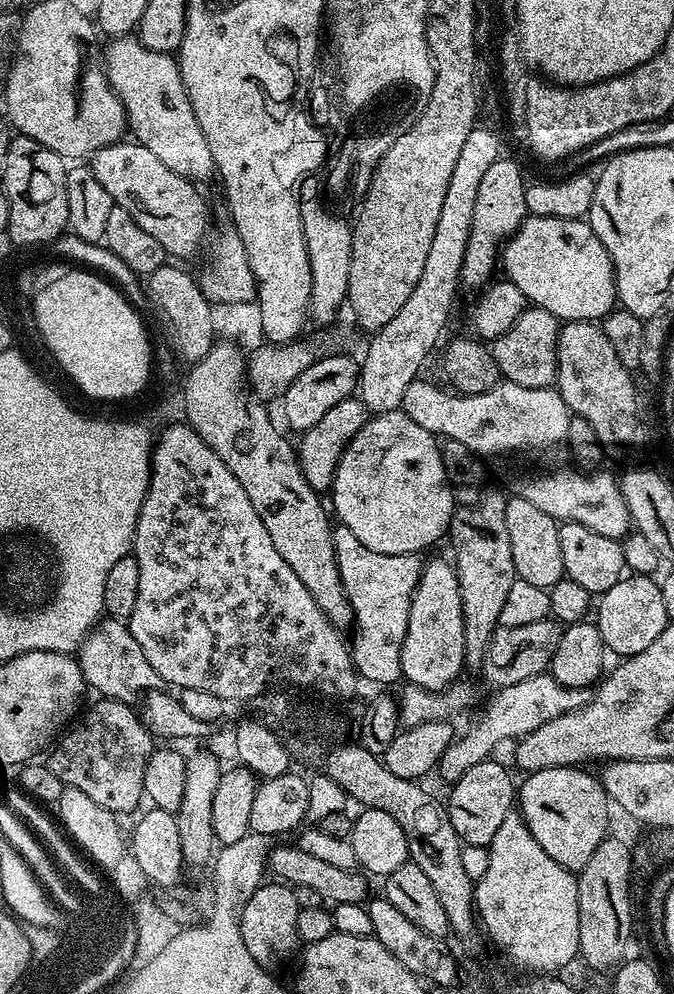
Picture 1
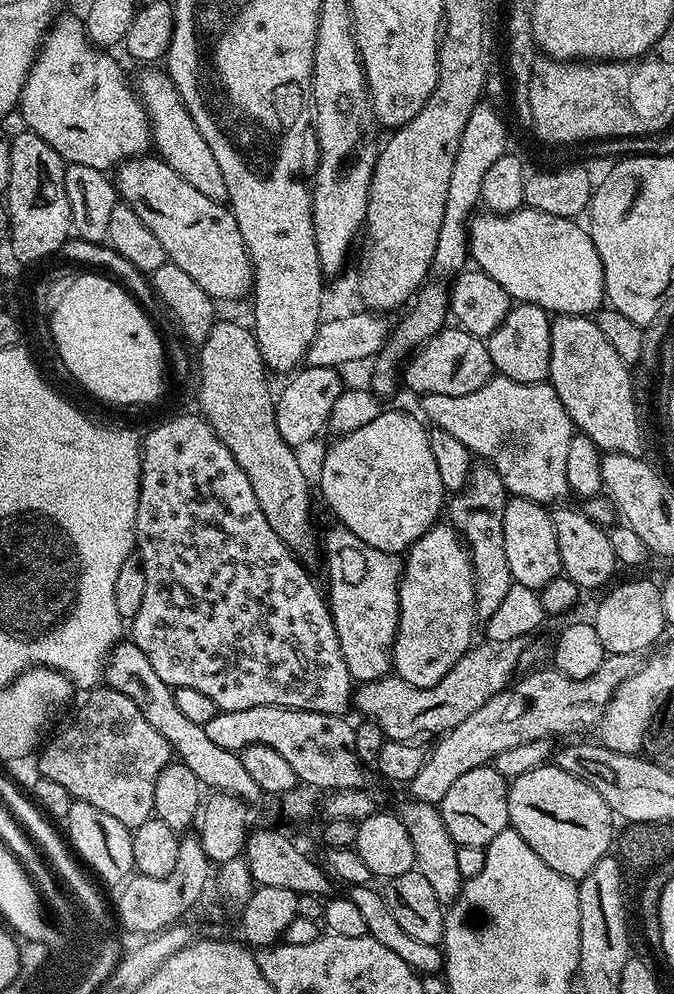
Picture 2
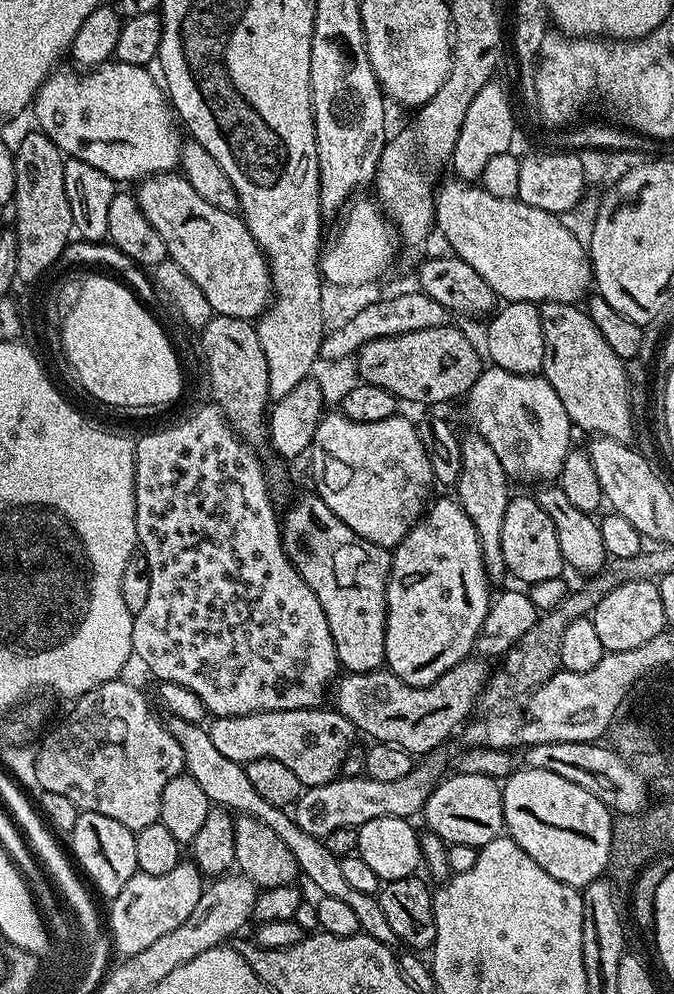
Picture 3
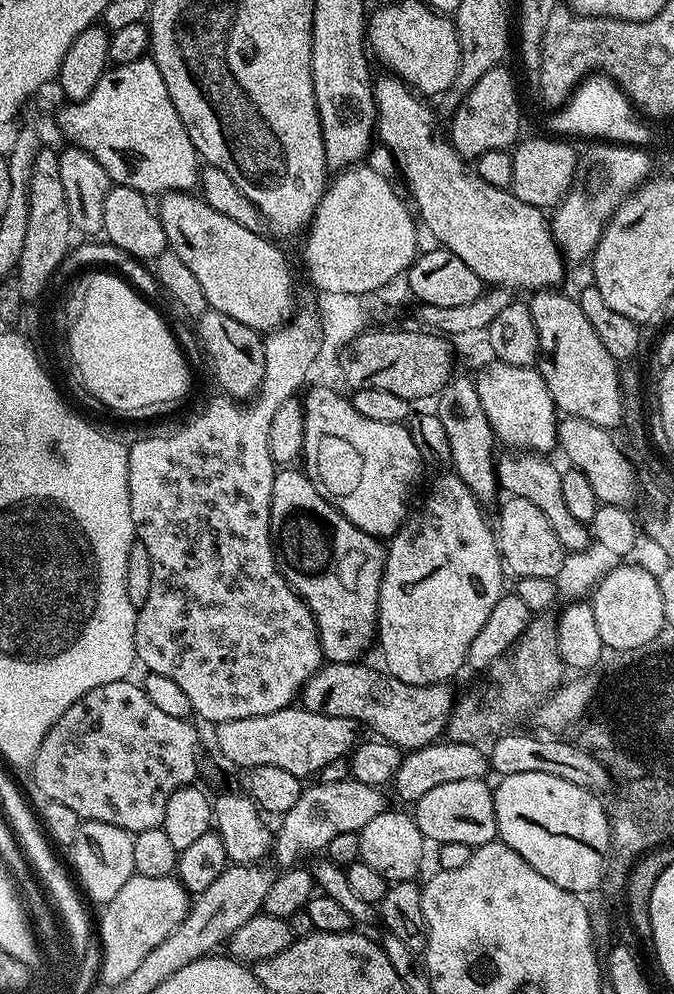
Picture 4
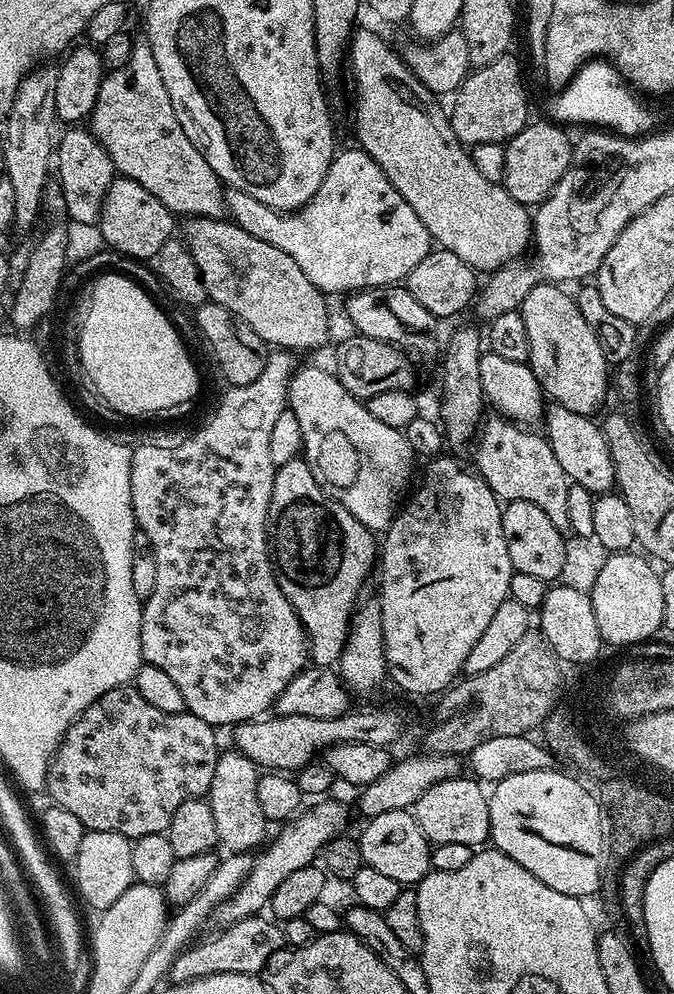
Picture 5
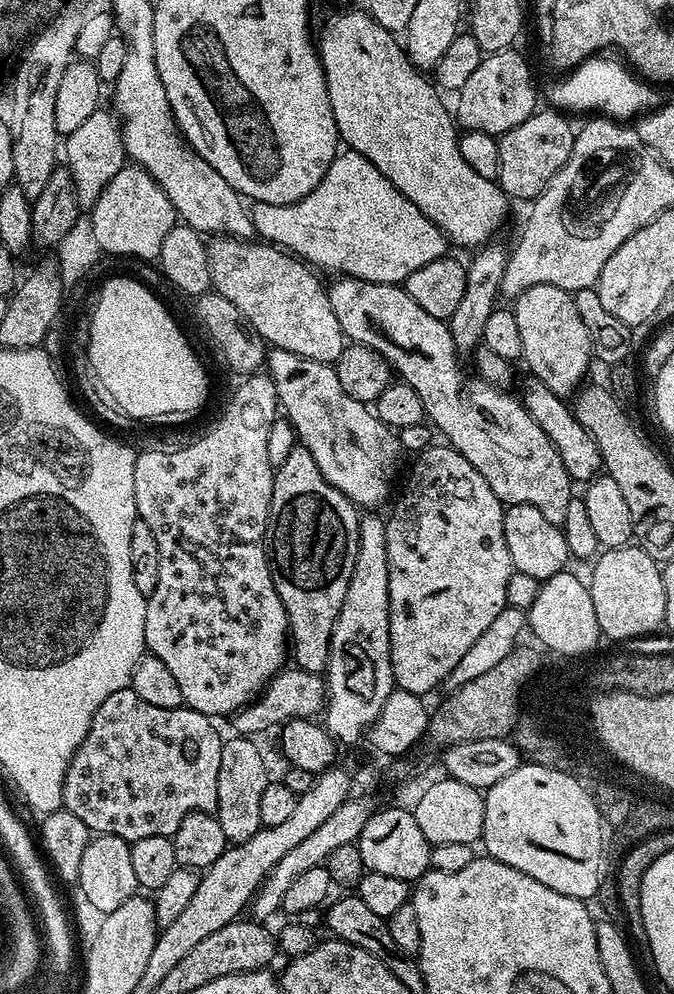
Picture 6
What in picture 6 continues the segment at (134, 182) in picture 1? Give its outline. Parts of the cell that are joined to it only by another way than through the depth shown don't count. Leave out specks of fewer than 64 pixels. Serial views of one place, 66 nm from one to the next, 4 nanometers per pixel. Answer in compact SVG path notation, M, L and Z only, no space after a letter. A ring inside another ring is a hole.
M218 236L209 239L207 245L212 288L230 302L234 302L234 306L238 306L248 325L264 339L265 345L290 350L290 354L298 354L302 358L310 358L323 364L335 365L336 359L344 349L346 337L342 326L338 326L334 309L330 307L325 281L320 281L321 277L309 265L267 242L238 240L235 236Z

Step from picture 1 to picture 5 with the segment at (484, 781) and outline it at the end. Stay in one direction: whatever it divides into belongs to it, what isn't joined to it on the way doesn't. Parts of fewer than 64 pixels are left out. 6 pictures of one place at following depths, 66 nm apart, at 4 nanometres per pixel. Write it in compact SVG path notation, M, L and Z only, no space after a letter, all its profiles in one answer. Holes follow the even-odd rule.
M457 778L446 782L438 782L434 786L430 786L430 790L426 790L416 799L414 805L416 821L424 832L425 838L433 845L442 842L462 842L462 846L470 846L475 849L489 839L489 793L487 791L483 792L479 788L481 785L475 779L464 779Z

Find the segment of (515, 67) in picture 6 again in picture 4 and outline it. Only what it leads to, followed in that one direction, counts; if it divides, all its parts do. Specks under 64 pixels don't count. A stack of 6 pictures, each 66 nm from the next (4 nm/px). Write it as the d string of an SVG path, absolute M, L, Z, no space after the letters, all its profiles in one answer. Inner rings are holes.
M507 67L491 68L474 82L474 86L464 95L463 100L451 113L452 133L450 139L454 150L469 162L475 162L479 156L490 150L508 150L521 139L520 133L520 96L516 93L516 80L506 70Z

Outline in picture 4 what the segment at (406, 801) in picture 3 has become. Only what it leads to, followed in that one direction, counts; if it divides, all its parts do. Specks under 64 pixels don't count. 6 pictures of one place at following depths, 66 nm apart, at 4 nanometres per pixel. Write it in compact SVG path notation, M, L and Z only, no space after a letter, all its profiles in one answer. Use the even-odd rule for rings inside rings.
M354 779L343 780L342 782L319 782L313 783L313 788L305 787L294 804L280 818L280 828L277 827L273 839L272 856L275 857L280 864L279 867L293 867L299 860L300 856L304 856L307 852L323 853L327 849L328 844L338 834L346 834L347 832L360 833L366 826L366 822L370 822L370 818L378 818L378 814L382 814L386 810L384 804L384 792L379 788L371 788L362 782Z

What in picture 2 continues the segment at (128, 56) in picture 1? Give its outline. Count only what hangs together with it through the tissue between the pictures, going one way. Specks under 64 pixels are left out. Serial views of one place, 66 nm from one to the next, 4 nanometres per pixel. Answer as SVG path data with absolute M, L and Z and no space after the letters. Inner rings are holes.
M145 67L144 73L140 76L140 88L138 84L140 103L144 105L144 110L148 113L150 140L154 148L157 148L155 151L173 170L182 174L182 178L186 178L186 182L190 182L194 190L206 194L206 198L211 200L227 201L226 182L222 178L222 170L218 170L218 161L210 151L210 146L206 146L206 138L202 138L198 126L194 126L194 118L190 118L190 110L186 110L167 71L160 69L159 72L156 68L159 67Z

